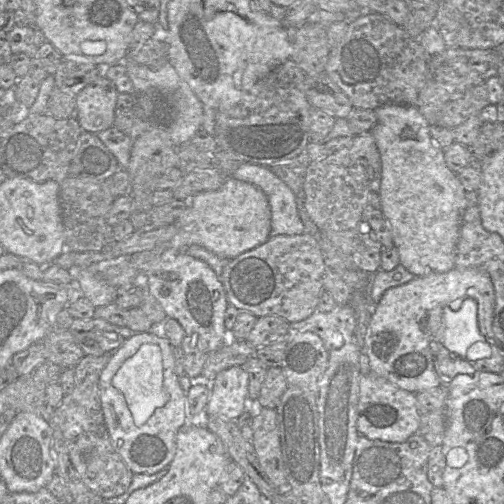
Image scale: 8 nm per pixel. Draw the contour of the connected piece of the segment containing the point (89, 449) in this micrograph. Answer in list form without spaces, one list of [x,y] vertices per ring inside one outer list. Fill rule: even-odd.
[[[85,355],[74,367],[73,391],[64,395],[60,405],[53,410],[53,421],[61,430],[73,466],[84,484],[103,499],[123,494],[134,476],[113,446],[101,406],[99,378],[110,355]]]

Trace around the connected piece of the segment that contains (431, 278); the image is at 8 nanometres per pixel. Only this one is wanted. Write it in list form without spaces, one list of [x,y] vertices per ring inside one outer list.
[[[454,267],[445,273],[415,277],[405,284],[389,288],[383,294],[375,304],[362,349],[362,353],[368,357],[369,370],[412,393],[439,386],[442,380],[436,370],[429,337],[423,329],[423,315],[461,297],[472,298],[477,302],[479,330],[487,342],[494,343],[492,325],[495,291],[489,274],[475,268]]]

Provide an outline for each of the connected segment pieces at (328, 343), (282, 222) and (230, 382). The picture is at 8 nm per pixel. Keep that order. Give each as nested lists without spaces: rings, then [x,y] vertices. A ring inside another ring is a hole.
[[[337,304],[329,312],[316,309],[306,319],[290,323],[290,328],[314,332],[323,340],[326,349],[331,351],[354,341],[356,319],[350,305]]]
[[[243,163],[231,176],[259,187],[266,195],[271,212],[270,237],[305,233],[296,196],[267,166]]]
[[[232,366],[215,376],[206,411],[236,421],[247,410],[247,398],[248,373],[241,366]]]

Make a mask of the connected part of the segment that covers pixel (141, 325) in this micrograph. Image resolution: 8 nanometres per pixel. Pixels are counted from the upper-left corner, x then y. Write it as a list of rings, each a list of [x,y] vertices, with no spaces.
[[[114,302],[97,307],[93,318],[100,318],[113,325],[127,327],[135,333],[149,332],[153,325],[139,307],[122,309]]]

